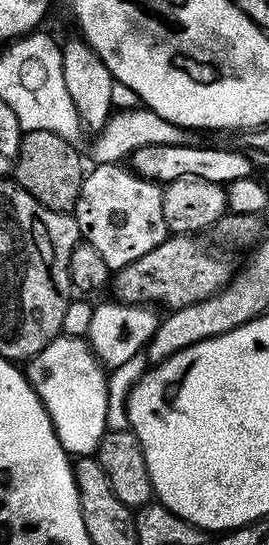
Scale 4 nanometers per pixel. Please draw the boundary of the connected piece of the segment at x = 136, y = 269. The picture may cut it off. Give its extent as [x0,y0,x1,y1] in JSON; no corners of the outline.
[113,235,232,310]

